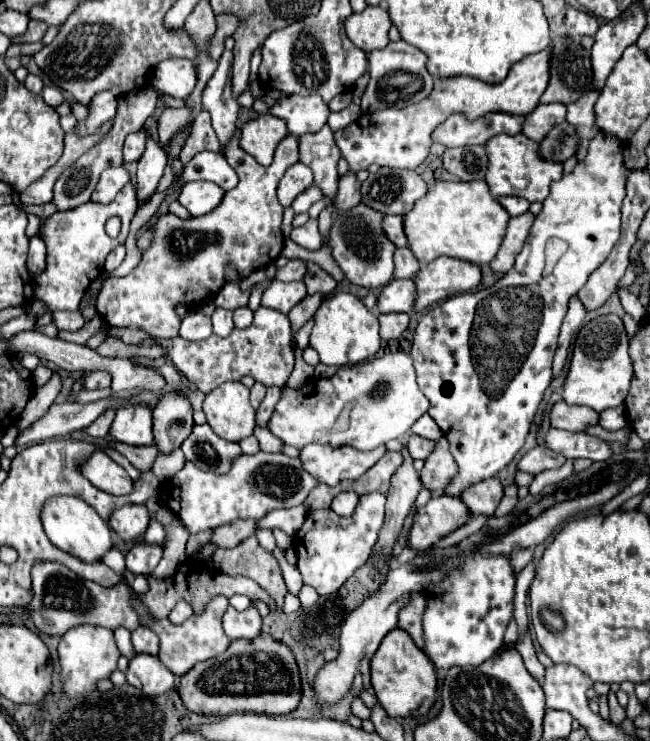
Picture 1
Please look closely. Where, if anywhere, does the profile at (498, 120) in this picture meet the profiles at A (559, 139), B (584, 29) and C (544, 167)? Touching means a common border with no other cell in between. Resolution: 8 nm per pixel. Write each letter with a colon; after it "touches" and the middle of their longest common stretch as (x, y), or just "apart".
A: apart
B: apart
C: touches (502, 133)

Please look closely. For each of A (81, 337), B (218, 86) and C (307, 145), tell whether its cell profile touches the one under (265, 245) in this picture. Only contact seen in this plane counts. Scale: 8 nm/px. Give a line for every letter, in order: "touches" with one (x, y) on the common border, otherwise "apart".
A: touches (102, 317)
B: touches (229, 142)
C: touches (298, 148)

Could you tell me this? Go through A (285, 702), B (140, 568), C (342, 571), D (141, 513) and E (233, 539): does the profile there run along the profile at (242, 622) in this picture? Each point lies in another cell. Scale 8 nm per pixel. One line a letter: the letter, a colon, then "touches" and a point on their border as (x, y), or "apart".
A: touches (246, 639)
B: apart
C: apart
D: apart
E: apart

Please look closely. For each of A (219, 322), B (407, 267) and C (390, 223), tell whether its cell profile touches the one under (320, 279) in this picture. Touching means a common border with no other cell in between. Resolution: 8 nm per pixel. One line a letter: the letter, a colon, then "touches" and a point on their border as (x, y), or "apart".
A: apart
B: apart
C: apart

